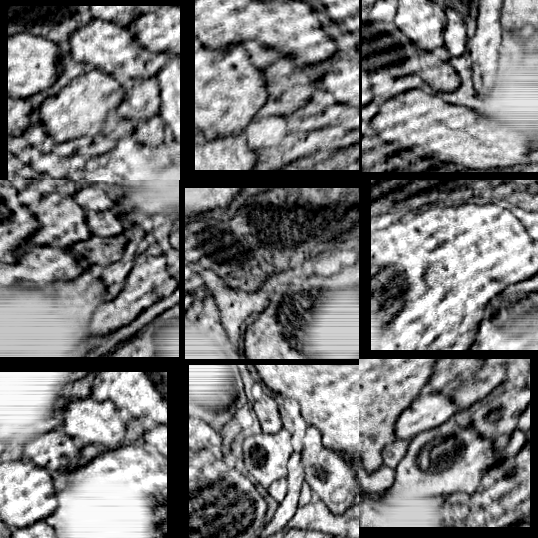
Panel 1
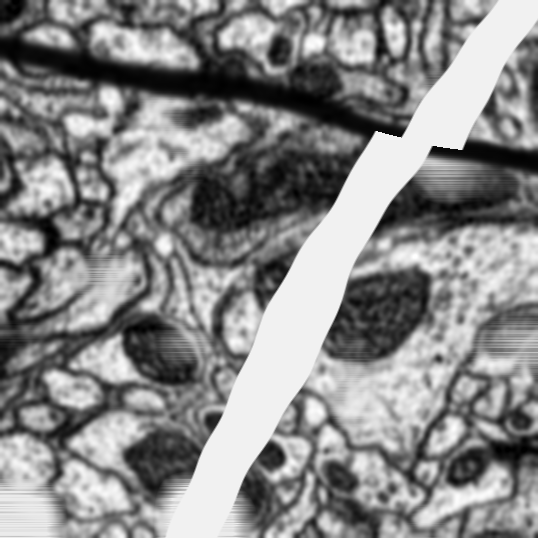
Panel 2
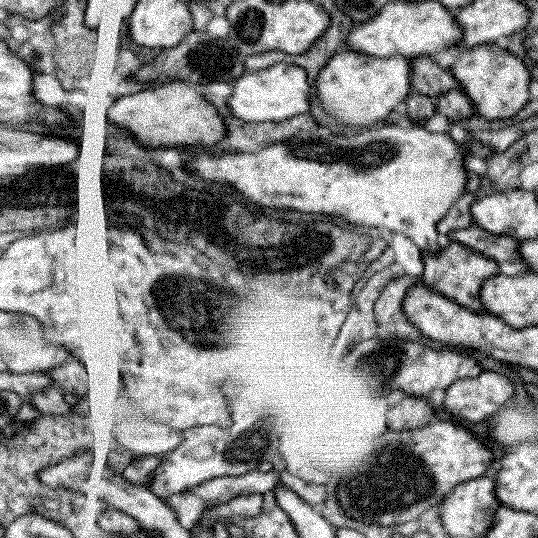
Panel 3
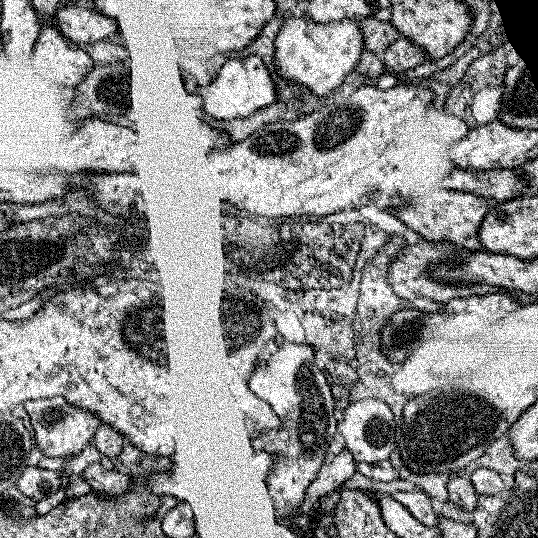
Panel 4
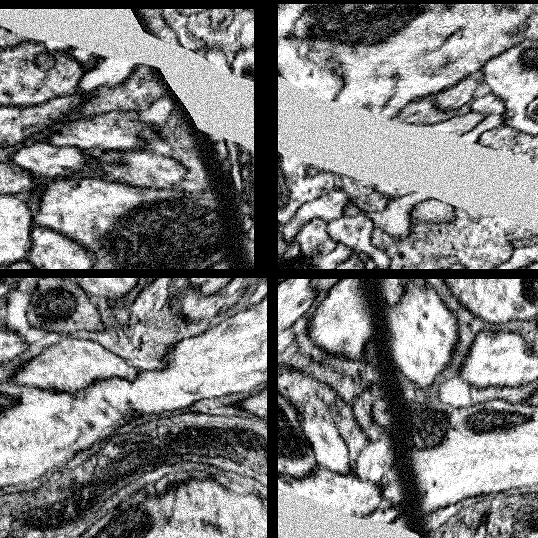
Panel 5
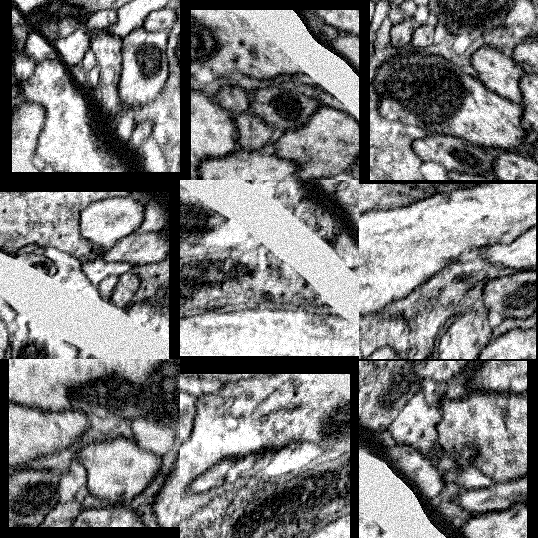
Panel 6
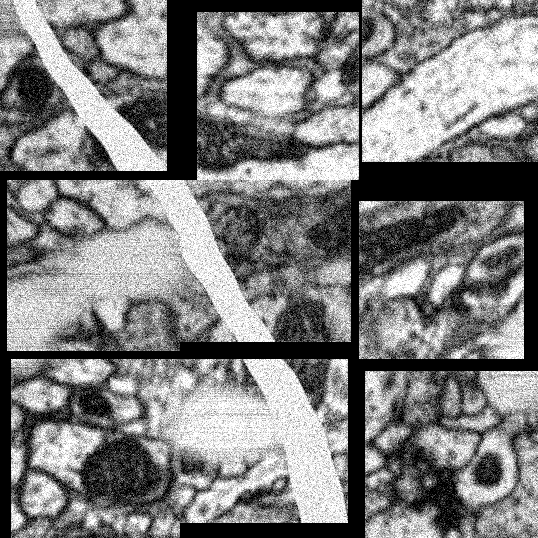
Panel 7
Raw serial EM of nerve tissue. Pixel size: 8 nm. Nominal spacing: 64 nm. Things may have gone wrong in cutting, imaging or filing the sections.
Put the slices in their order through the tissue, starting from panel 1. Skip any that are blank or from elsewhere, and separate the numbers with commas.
1, 2, 3, 4, 5, 6, 7

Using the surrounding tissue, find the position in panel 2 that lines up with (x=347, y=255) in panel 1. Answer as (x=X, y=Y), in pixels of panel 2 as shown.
(x=379, y=242)

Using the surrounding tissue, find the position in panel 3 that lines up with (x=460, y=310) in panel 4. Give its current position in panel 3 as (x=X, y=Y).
(x=430, y=357)

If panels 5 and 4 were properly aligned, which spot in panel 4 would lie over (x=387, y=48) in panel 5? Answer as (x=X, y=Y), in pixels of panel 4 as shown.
(x=153, y=371)

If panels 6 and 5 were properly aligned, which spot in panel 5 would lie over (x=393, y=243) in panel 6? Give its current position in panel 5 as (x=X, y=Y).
(x=201, y=375)

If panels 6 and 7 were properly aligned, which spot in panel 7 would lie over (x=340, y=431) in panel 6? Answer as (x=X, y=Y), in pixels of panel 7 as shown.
(x=375, y=305)

